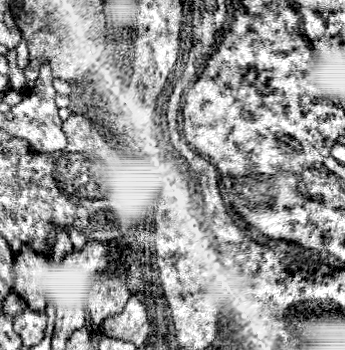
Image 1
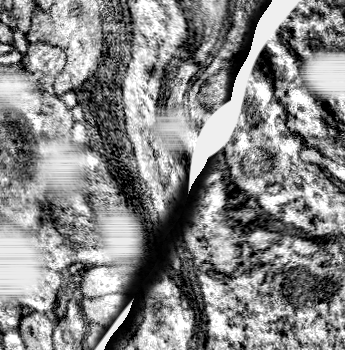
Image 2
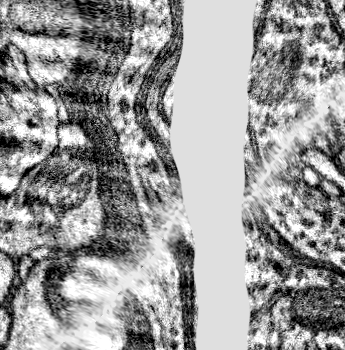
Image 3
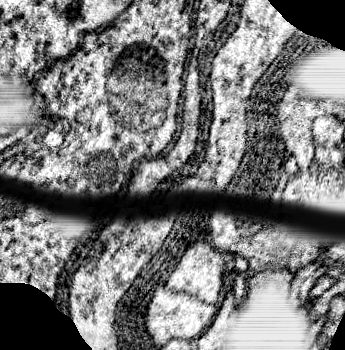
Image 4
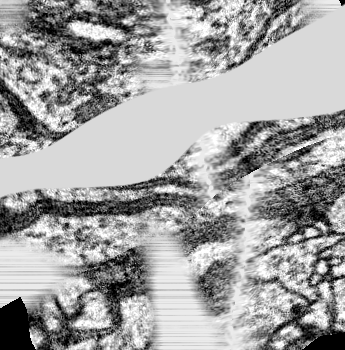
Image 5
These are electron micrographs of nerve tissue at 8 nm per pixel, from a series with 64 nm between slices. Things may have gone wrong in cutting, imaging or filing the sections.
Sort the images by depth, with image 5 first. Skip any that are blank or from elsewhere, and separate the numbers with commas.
5, 1, 3, 4, 2

